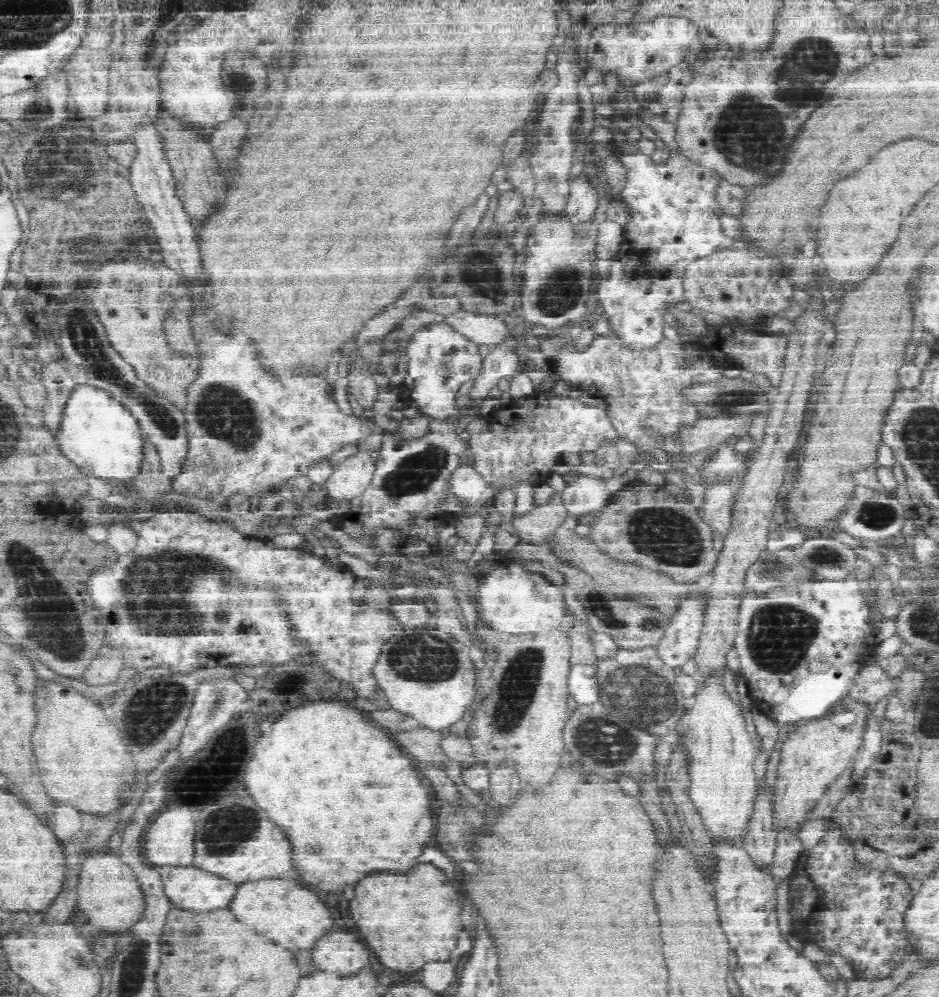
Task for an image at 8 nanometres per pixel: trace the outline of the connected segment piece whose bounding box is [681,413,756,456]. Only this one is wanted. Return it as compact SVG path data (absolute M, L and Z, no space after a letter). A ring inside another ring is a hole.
M754 413L704 416L696 421L695 428L683 436L681 452L686 455L702 455L718 446L732 436L742 437L752 426Z

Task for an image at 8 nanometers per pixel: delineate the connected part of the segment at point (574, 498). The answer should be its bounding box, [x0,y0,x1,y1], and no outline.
[560,471,634,520]

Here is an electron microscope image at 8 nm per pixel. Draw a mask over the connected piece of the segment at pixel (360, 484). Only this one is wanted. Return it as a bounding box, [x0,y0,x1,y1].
[319,447,377,500]

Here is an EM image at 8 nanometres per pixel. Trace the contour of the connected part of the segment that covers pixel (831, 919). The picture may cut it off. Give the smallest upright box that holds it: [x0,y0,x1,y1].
[788,818,916,981]

